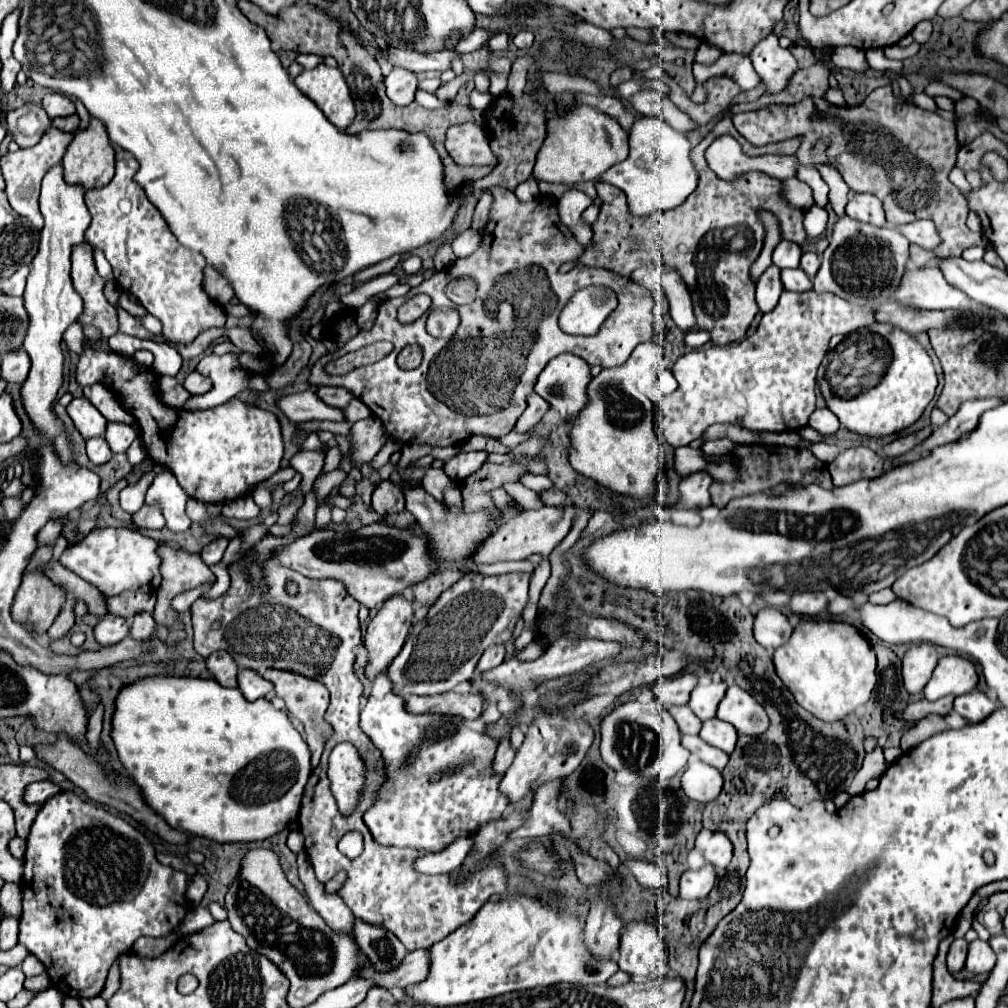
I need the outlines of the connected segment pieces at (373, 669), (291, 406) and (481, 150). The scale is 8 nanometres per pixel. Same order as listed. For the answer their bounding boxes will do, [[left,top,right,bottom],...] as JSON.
[[365,595,413,681],[279,385,345,423],[445,123,499,167]]

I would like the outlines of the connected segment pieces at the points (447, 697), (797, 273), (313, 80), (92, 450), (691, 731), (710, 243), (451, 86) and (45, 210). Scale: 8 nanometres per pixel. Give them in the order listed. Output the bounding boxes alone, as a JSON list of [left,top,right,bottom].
[[407,693,483,719],[781,267,813,293],[295,65,355,129],[87,437,113,465],[669,705,703,735],[639,117,803,345],[436,71,475,102],[21,165,91,463]]

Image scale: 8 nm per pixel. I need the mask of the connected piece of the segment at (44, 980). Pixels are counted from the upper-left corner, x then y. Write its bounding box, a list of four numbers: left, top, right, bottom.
[25,973,51,993]

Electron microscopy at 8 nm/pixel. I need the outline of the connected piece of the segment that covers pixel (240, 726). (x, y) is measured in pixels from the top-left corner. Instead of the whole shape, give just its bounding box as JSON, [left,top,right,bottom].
[113,677,311,843]

